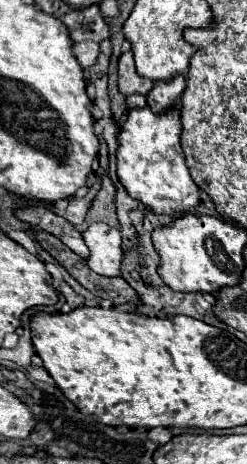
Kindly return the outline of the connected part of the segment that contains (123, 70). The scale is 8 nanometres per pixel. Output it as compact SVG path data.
M127 50L119 58L119 92L129 96L129 94L147 94L153 88L153 80L143 78L135 70L133 62L133 52Z

